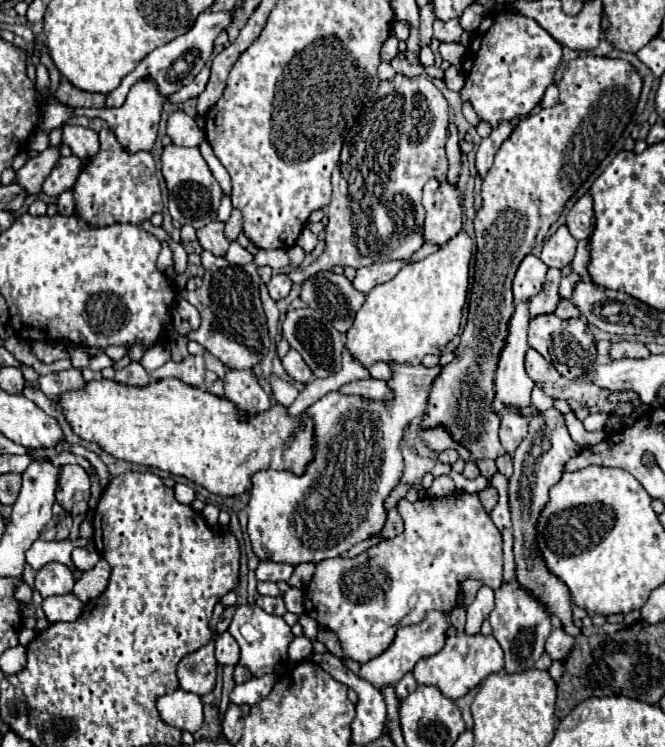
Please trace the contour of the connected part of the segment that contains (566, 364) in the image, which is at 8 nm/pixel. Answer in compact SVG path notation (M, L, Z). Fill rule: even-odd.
M554 313L552 315L538 315L530 321L530 331L528 331L528 343L532 349L536 349L546 361L550 361L556 371L566 377L568 381L576 381L584 377L588 371L592 371L592 363L596 361L596 343L594 335L590 333L588 325L578 317L572 319L558 319Z

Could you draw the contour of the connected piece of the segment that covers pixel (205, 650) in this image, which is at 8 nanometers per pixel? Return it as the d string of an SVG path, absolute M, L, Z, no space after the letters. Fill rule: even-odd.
M212 641L180 659L178 681L180 681L180 689L196 693L196 695L206 695L214 689L216 659L214 659Z

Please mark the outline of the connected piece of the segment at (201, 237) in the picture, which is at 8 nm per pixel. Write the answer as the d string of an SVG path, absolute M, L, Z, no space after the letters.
M212 221L208 223L208 227L198 229L198 241L202 245L202 249L212 251L216 257L224 257L228 251L230 241L224 235L224 223L220 221Z

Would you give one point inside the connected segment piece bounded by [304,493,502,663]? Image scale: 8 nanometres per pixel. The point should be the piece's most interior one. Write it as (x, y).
(446, 540)

